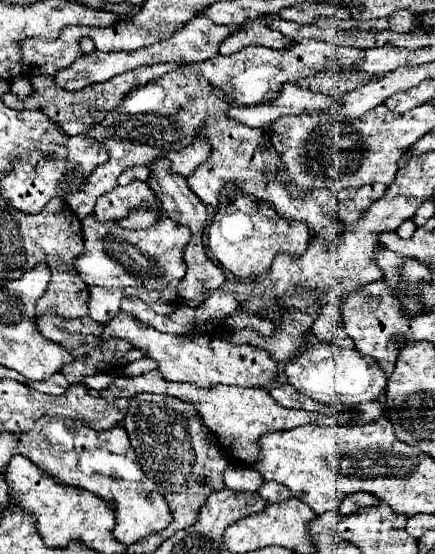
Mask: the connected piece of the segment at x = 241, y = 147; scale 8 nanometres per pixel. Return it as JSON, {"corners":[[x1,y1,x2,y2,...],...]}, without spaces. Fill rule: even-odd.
{"corners":[[304,39,302,43,294,43,286,49,244,47,234,55,216,55,202,63,182,65,172,73,166,73,162,79,154,79,154,83,134,89,114,111,106,113,102,123,94,123,86,135,96,143,102,143,110,157,90,173,90,179,86,179,86,187,82,187,82,191,66,195,64,201,78,215,78,219,82,219,94,211,94,203,100,195,118,185,118,175,126,167,150,167,156,159,166,157,170,151,178,151,194,143,194,135,206,135,206,141,214,147,214,151,202,167,194,169,194,175,186,177,188,187,206,205,216,207,224,183,234,181,246,195,272,203,282,217,304,221,312,235,320,235,328,239,328,243,338,243,342,227,338,227,336,199,332,193,328,189,318,189,306,191,302,197,292,197,288,181,278,183,278,175,282,175,282,161,270,143,268,131,250,129,242,123,226,119,226,107,230,103,258,105,262,101,270,101,276,97,282,83,334,69,336,63,338,71,348,69,356,59,362,59,362,53,362,49]]}

